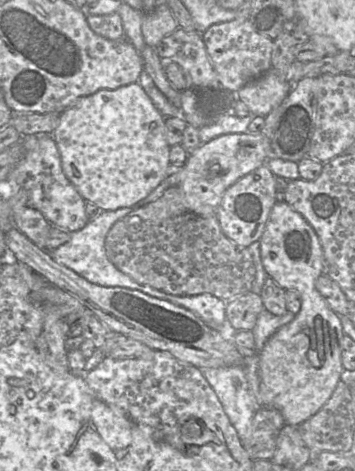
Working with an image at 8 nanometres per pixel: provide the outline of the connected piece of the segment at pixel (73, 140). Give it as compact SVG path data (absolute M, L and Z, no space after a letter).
M137 82L121 86L115 90L102 89L92 95L80 98L60 114L59 124L53 132L64 174L86 202L96 205L103 211L116 211L135 205L146 198L163 181L170 165L169 152L171 147L166 140L165 118Z

